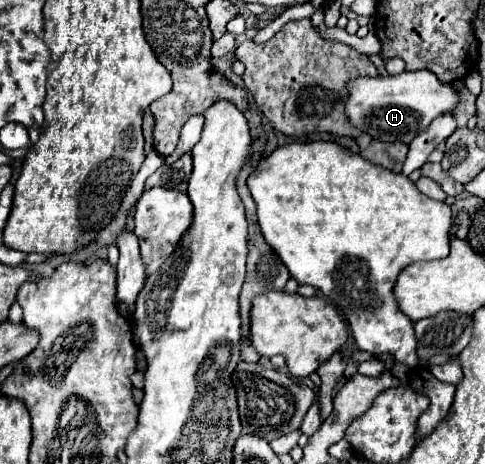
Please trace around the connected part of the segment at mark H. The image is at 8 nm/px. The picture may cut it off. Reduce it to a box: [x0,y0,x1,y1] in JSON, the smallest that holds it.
[346,71,458,143]

